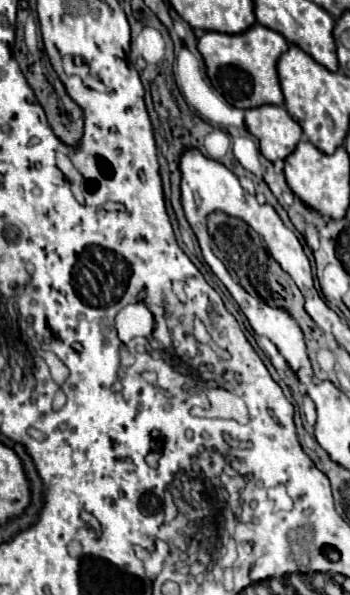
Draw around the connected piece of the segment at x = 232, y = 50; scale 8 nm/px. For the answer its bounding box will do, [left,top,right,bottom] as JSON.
[197,22,289,110]

